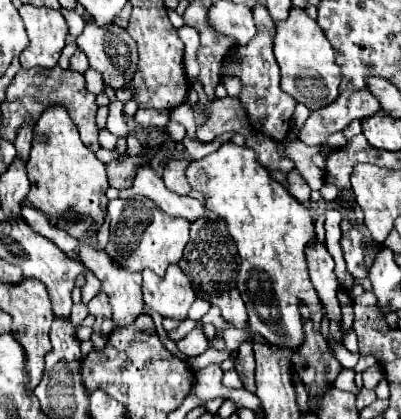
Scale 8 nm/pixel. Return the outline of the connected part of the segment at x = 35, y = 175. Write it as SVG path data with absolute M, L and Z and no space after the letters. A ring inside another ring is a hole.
M50 106L38 118L34 126L32 150L26 162L28 178L30 178L30 194L26 200L42 210L50 218L62 218L68 210L76 212L82 220L92 220L92 230L98 230L106 216L106 170L104 164L96 158L92 150L88 150L78 134L76 124L72 122L68 110L64 106Z

